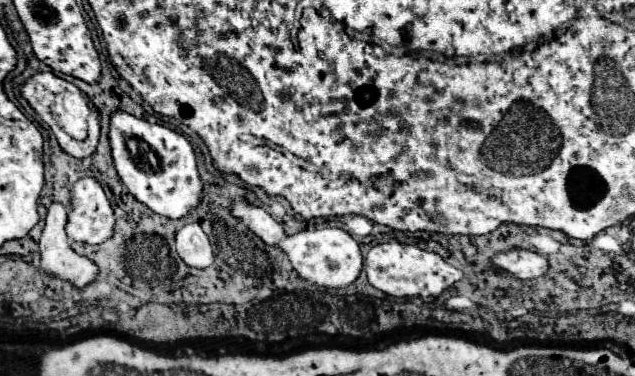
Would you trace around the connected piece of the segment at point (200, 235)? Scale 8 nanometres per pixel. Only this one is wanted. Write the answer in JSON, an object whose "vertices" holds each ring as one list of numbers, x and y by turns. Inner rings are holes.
{"vertices":[[188,223,176,233,176,249,188,267,206,269,214,261,212,245,198,223]]}

